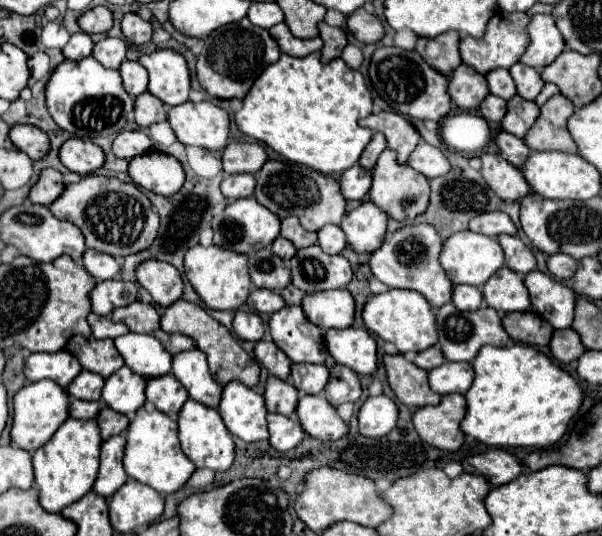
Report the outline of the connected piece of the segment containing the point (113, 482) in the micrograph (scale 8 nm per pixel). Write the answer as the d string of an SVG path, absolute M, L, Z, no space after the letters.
M123 434L111 436L101 444L101 464L97 480L93 484L93 492L99 492L99 496L103 498L111 498L127 480L127 474L123 470L123 446Z

